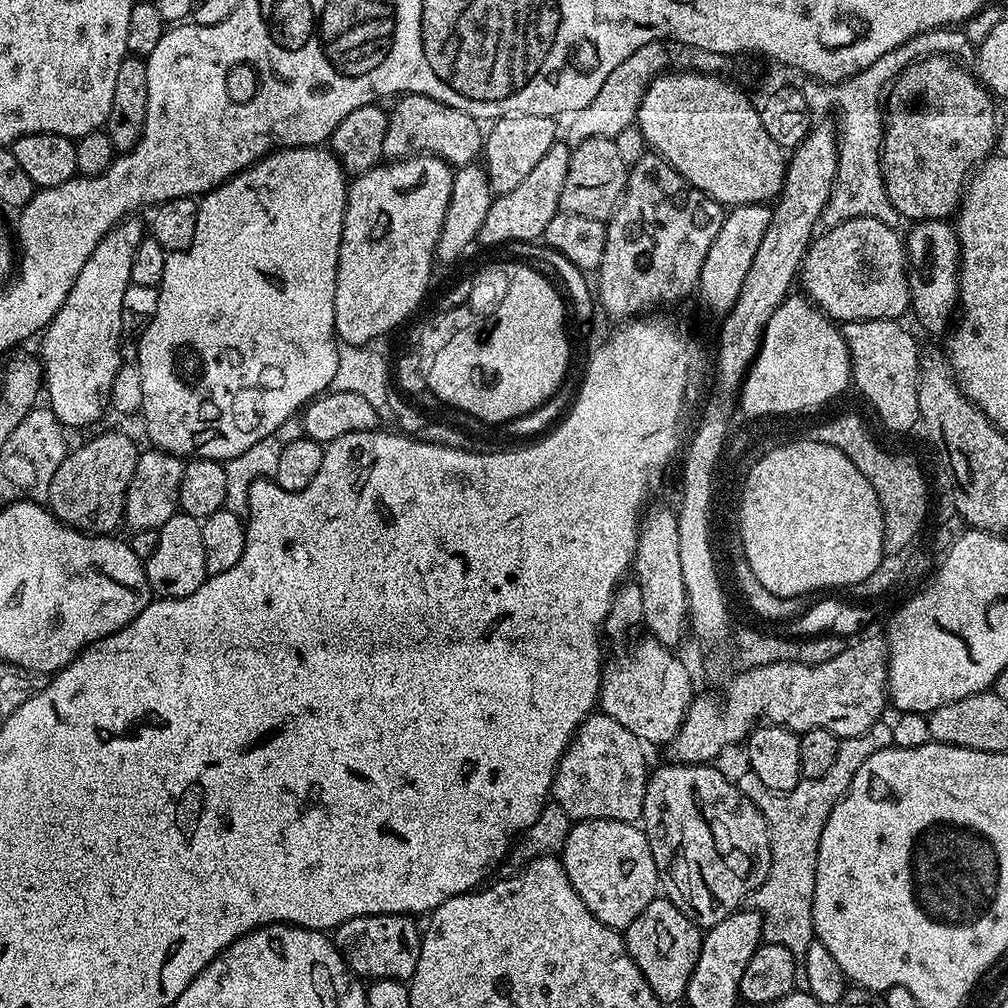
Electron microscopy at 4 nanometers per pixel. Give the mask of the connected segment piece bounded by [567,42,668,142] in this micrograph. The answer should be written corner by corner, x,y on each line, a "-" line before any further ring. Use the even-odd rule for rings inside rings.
657,42
642,46
642,50
634,50
626,62
618,62
618,67
610,73
610,78
602,82
602,90
598,90
594,102
582,110
578,110
571,117
572,125
568,128
567,139
579,142
591,136
607,136
609,138
620,138
620,135
636,122
636,110
640,105
640,99
644,97
644,91
648,83
661,72
665,71
668,56
664,53
665,45

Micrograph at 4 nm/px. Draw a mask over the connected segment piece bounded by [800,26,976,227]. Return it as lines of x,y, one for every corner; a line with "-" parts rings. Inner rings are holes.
952,26
932,28
911,36
905,43
872,61
868,67
841,81
826,83
808,78
803,81
804,84
801,83
803,98
811,107
813,115
820,116
834,109
838,116
838,170
831,197
824,208
824,216
830,218
831,223
840,223
855,217
878,218
892,227
901,223
902,218
890,202
881,176
880,148
884,140
884,110
881,98
887,84
891,83
905,66
928,55
945,54
964,62
973,61
976,53
975,43
972,44
967,34
962,31
964,30

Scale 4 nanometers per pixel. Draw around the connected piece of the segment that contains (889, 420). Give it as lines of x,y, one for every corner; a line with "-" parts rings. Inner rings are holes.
850,320
842,328
852,365
851,383
892,432
908,432
921,423
918,404
921,353
916,352
915,338
902,325
900,320

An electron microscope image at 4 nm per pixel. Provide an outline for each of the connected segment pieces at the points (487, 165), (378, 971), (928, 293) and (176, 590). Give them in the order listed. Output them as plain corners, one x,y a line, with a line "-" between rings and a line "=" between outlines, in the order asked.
509,114
508,116
499,116
497,120
491,121
489,130
484,136
484,147
482,149
482,163
488,177
493,193
499,194
514,190
514,186
521,184
546,158
546,150
557,143
556,136
557,121
550,116
542,114
=
374,914
359,916
342,922
334,929
334,943
340,957
348,964
348,969
357,977
374,980
411,981
418,966
420,953
421,925
415,924
411,915
=
926,220
915,225
916,228
906,236
906,255
908,263
913,269
924,264
924,276
909,275
908,298
910,301
911,315
916,315
916,320
928,332
949,331
954,317
958,312
958,297
960,295
960,243
956,238
955,227
948,220
=
177,511
158,529
158,544
150,558
144,561
144,573
148,579
148,591
162,600
186,598
198,590
208,579
206,549
202,547
202,523
190,518
190,514

